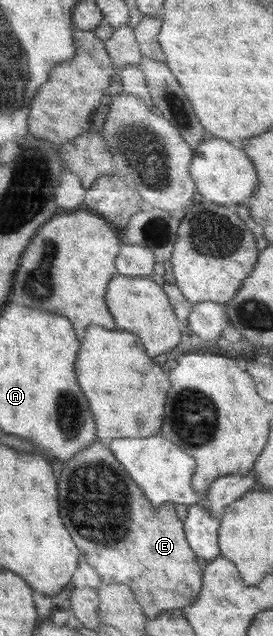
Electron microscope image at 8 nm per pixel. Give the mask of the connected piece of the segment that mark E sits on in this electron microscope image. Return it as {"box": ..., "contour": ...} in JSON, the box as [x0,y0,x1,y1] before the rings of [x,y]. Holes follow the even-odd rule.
{"box":[60,441,205,619],"contour":[[[98,441],[88,451],[82,451],[62,471],[60,503],[64,511],[64,523],[68,523],[72,537],[76,539],[76,543],[80,543],[86,561],[98,569],[106,584],[125,583],[133,587],[147,617],[158,619],[167,611],[183,610],[199,601],[205,584],[205,569],[198,565],[199,555],[191,546],[185,522],[178,517],[176,505],[167,502],[156,507],[138,485],[130,477],[126,467],[116,459],[114,451]],[[122,497],[126,497],[126,505],[116,505]]]}

